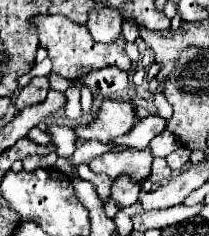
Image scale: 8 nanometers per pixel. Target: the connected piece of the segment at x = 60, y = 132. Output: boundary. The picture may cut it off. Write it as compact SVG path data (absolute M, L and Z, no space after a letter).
M52 124L46 130L52 137L55 152L59 157L70 158L75 150L77 136L72 128Z

